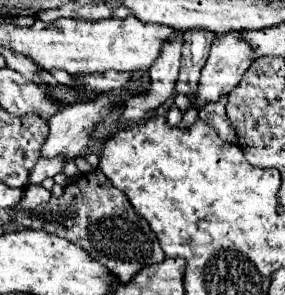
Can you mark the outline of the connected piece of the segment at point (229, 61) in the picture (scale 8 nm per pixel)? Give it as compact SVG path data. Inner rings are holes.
M228 32L228 36L216 36L210 56L206 60L206 66L202 68L202 76L198 80L198 88L192 96L186 94L176 94L174 104L176 108L184 114L190 108L200 110L202 106L210 104L210 102L218 102L222 96L230 94L232 88L236 88L236 84L242 80L244 72L248 70L248 66L252 64L252 56L248 56L248 44L244 44L244 40L240 40L240 36L236 36L236 32Z

